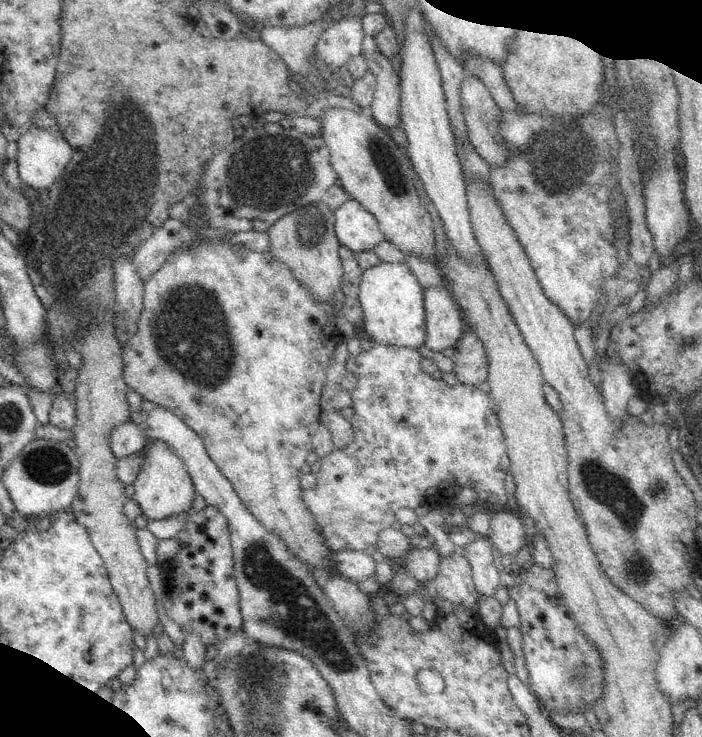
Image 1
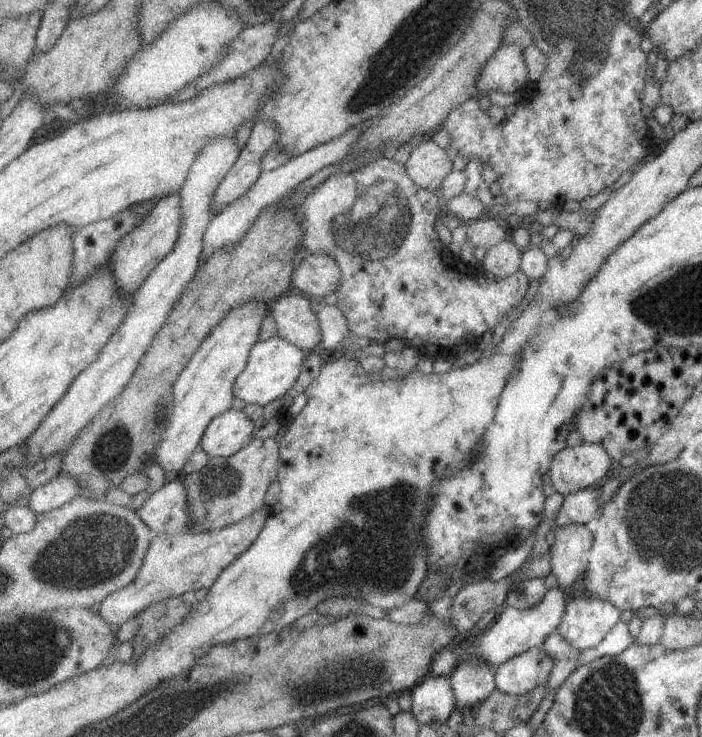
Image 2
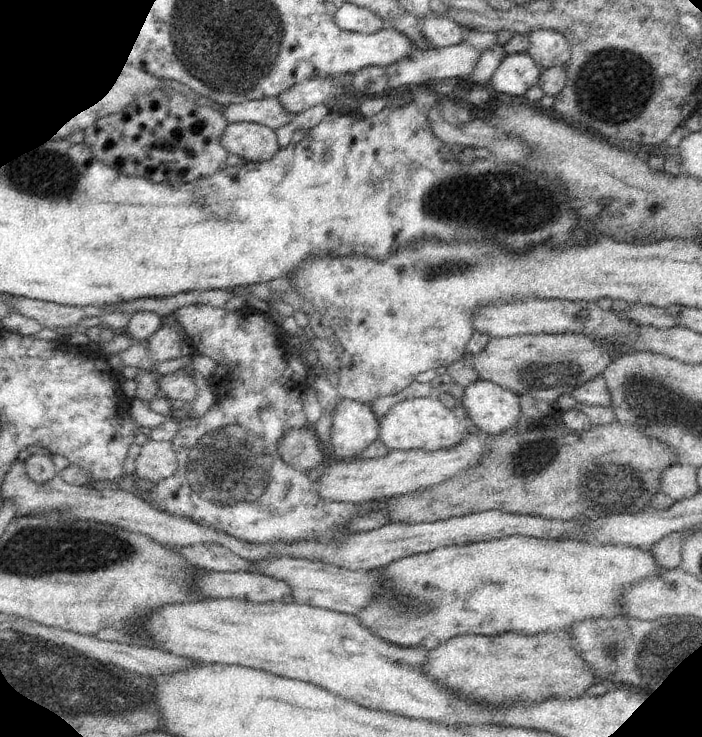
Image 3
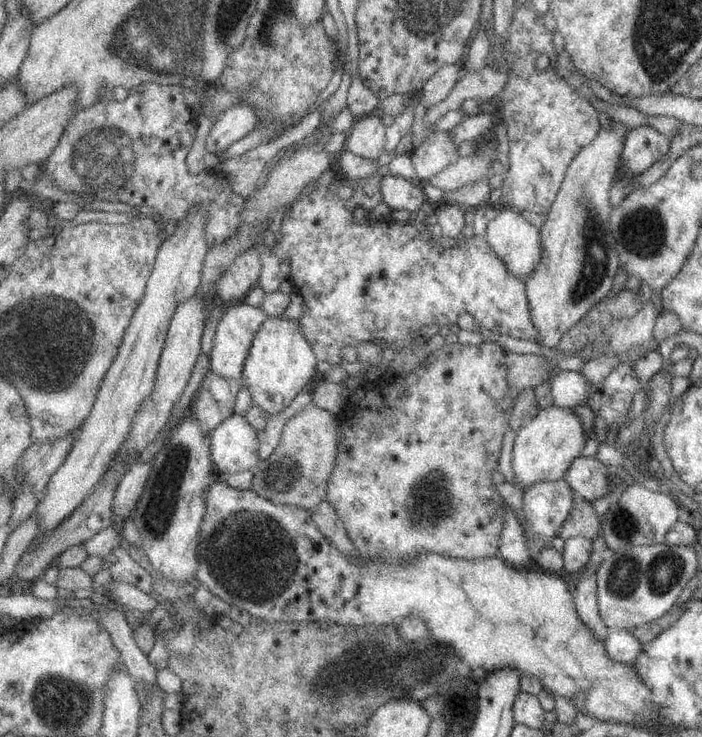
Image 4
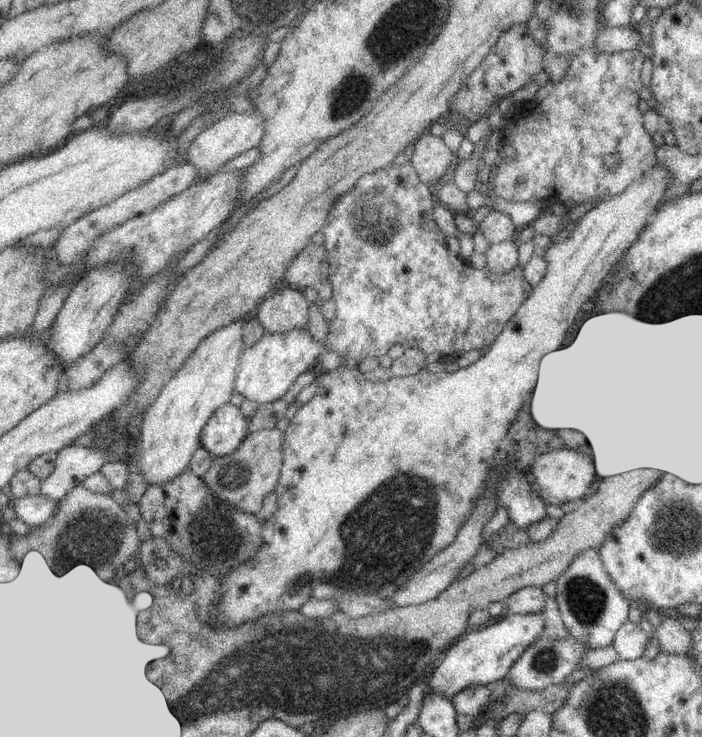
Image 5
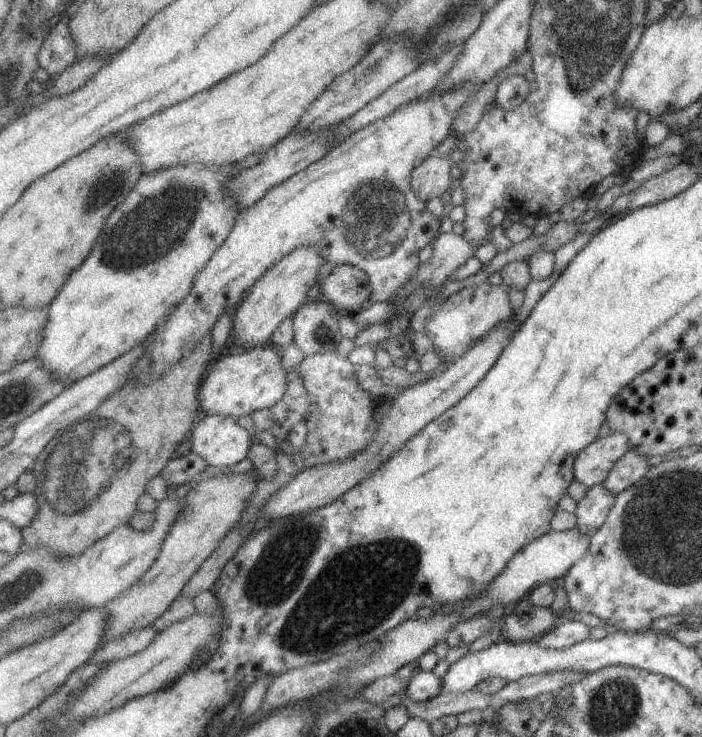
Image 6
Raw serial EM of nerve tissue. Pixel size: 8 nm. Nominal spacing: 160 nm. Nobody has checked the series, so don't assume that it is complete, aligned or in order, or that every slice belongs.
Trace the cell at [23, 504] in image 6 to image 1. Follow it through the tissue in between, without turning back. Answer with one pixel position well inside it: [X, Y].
[384, 108]

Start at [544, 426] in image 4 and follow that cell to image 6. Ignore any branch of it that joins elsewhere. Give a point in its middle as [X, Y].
[592, 464]

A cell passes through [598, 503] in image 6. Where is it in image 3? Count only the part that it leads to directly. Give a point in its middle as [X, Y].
[296, 98]

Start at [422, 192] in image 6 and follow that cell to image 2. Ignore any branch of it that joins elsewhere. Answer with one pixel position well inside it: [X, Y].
[428, 166]

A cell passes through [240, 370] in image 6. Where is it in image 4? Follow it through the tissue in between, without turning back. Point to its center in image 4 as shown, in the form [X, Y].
[280, 361]

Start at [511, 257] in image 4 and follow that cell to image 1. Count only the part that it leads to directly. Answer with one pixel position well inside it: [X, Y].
[356, 565]

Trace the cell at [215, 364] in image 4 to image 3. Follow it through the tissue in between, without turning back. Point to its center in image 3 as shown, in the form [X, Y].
[356, 425]

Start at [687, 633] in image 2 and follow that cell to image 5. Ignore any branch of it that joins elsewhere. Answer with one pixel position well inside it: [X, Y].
[672, 639]

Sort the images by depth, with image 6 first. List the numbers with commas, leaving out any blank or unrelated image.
6, 3, 2, 5, 1, 4

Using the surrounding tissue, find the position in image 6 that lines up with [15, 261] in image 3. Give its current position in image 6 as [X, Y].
[672, 226]

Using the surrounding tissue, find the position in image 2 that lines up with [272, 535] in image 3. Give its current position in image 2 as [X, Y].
[294, 198]

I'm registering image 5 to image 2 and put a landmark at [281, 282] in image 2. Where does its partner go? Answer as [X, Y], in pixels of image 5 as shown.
[286, 279]

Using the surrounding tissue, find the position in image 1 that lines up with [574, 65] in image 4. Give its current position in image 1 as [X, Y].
[446, 729]

